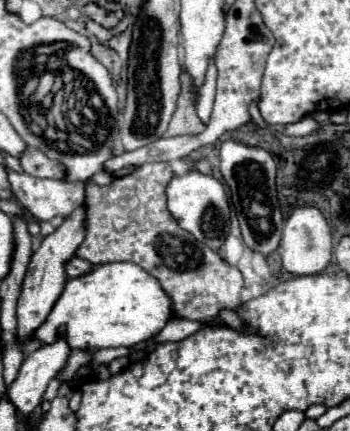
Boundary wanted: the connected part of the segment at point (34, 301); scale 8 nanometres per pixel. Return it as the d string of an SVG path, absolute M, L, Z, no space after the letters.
M86 206L76 208L72 214L68 214L64 218L64 222L48 236L44 236L40 248L32 254L32 260L28 264L28 272L24 276L24 286L20 290L20 298L18 298L18 306L16 306L16 318L18 318L18 338L20 340L30 340L32 332L46 320L46 316L50 314L54 302L58 300L58 296L64 290L64 282L66 282L66 272L64 272L64 264L76 254L78 246L84 242L84 234L86 234Z

